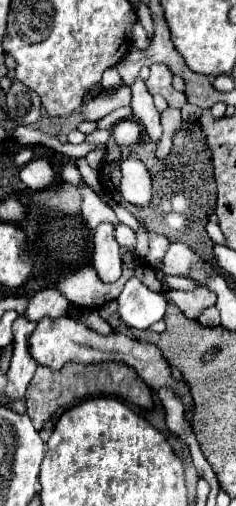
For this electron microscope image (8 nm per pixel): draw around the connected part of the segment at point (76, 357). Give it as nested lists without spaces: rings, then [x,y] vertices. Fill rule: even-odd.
[[[61,316],[59,320],[39,320],[35,332],[29,338],[29,352],[37,360],[37,364],[49,366],[49,368],[61,368],[67,362],[101,362],[101,360],[119,360],[125,362],[127,366],[135,368],[137,374],[149,384],[149,388],[171,388],[185,404],[185,412],[193,412],[195,404],[191,398],[189,384],[177,382],[169,378],[169,364],[163,358],[163,354],[155,344],[151,342],[141,342],[141,340],[131,340],[123,334],[111,334],[111,336],[101,336],[93,330],[89,330],[85,324],[71,316]]]

